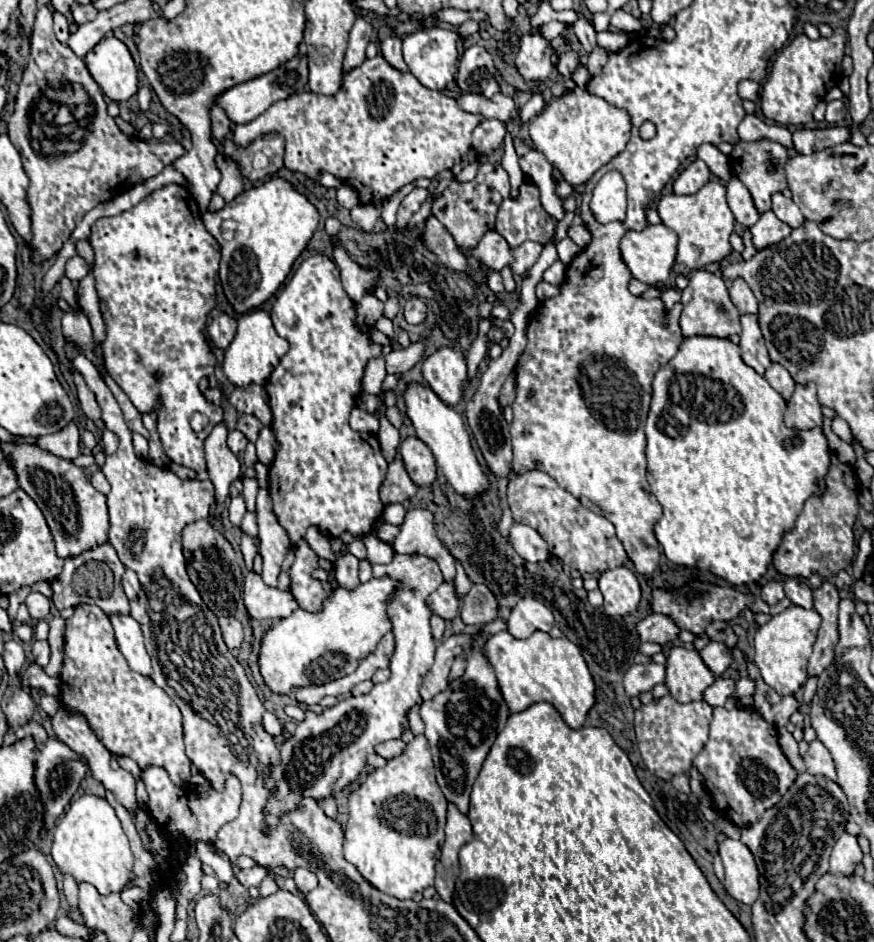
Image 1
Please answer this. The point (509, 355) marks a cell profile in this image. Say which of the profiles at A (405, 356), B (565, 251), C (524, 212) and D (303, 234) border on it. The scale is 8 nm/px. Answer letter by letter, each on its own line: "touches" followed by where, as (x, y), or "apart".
A: apart
B: touches (556, 247)
C: touches (553, 236)
D: apart

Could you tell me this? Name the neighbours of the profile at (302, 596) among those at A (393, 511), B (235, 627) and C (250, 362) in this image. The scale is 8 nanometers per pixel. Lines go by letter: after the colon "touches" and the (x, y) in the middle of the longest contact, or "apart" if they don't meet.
A: touches (382, 513)
B: apart
C: touches (280, 336)

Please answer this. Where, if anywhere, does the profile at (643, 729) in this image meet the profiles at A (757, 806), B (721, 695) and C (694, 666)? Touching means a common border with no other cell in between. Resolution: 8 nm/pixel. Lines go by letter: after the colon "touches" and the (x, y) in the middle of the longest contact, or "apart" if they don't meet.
A: touches (707, 737)
B: touches (708, 703)
C: touches (683, 703)

